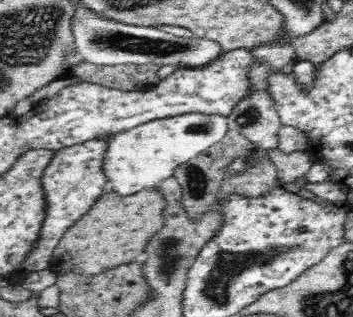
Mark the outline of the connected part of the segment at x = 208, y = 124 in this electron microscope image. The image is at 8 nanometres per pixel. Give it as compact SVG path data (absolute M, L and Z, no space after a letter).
M185 113L160 118L116 134L108 142L103 158L103 173L108 189L124 197L139 190L153 190L174 176L174 170L183 163L213 147L227 134L227 117L221 114Z

